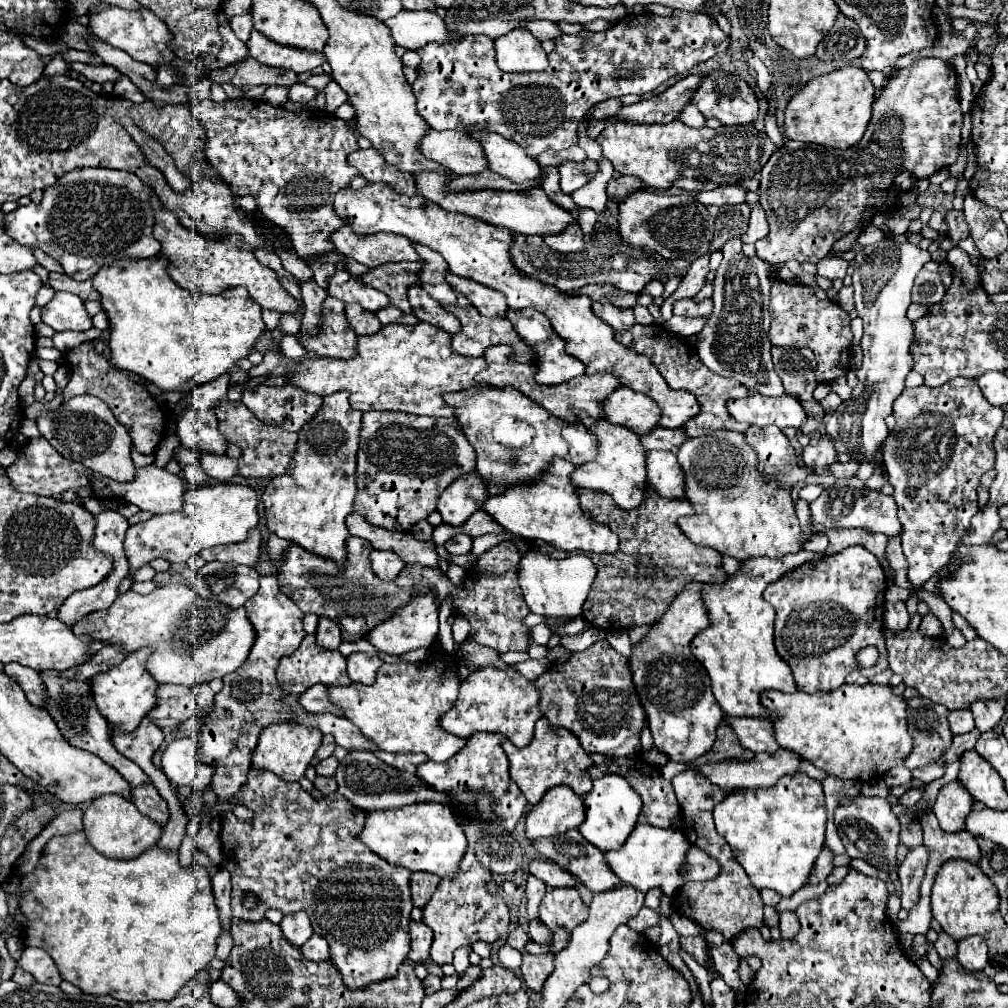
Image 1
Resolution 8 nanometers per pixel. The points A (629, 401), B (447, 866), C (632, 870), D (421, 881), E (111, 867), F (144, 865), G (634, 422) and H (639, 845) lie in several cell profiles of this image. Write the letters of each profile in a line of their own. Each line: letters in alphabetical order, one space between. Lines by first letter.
A G
B
C H
D
E F

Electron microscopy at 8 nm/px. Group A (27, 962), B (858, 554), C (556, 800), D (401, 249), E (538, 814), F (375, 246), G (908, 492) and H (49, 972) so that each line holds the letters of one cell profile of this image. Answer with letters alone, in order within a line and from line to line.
A H
B
C E
D F
G

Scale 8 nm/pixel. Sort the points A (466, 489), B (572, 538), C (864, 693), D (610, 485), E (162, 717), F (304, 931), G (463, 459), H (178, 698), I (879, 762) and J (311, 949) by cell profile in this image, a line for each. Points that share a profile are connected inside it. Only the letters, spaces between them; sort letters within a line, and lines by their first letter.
A
B
C I
D
E H
F
G
J

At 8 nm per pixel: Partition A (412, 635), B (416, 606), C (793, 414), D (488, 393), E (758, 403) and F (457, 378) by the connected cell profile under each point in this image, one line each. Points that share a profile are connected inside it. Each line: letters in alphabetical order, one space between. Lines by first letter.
A B
C E
D
F

